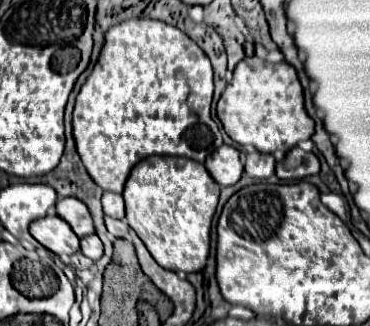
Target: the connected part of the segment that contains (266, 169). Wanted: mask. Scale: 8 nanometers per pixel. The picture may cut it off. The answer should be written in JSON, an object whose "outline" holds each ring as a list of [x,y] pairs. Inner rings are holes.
{"outline":[[[249,149],[247,159],[245,159],[245,173],[255,179],[267,179],[275,173],[275,165],[277,165],[277,161],[273,155]]]}

